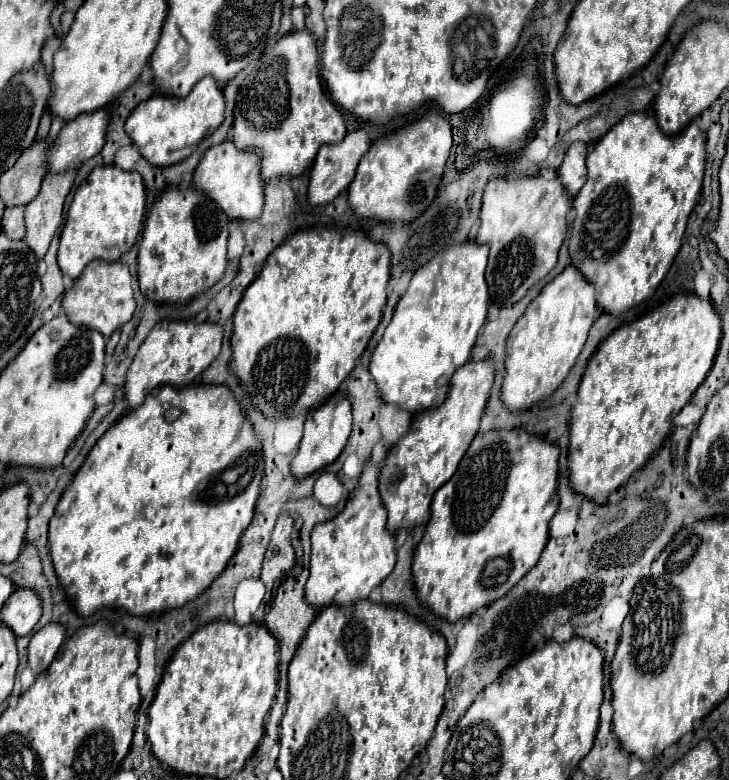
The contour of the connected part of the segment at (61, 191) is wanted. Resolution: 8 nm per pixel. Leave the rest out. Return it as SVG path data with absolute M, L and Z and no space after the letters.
M75 171L47 173L41 183L39 195L25 207L25 243L31 247L37 259L45 257L49 243L61 225L65 197L71 191L73 179Z

